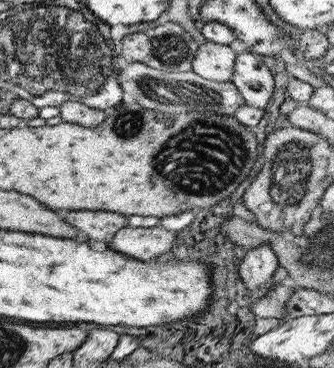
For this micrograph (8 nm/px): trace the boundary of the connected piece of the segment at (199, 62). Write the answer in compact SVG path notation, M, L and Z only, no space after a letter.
M207 41L197 46L191 70L212 81L231 81L235 55L228 45Z

